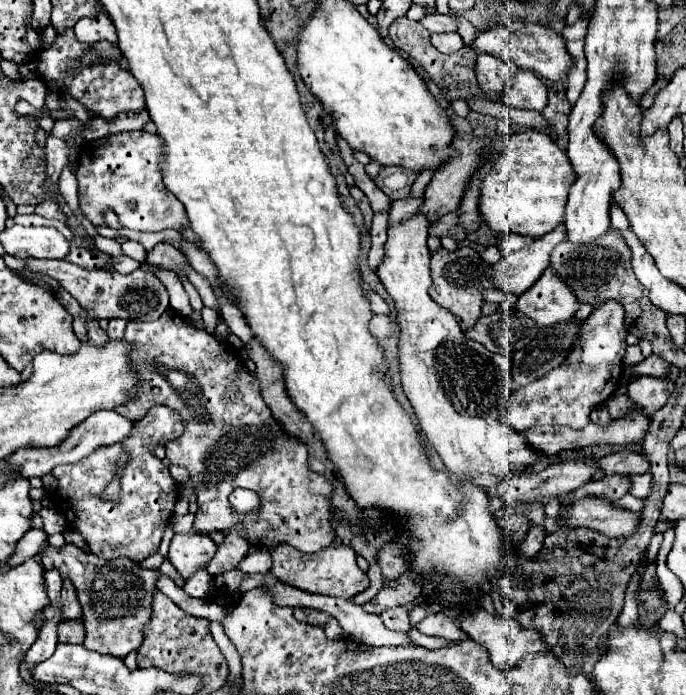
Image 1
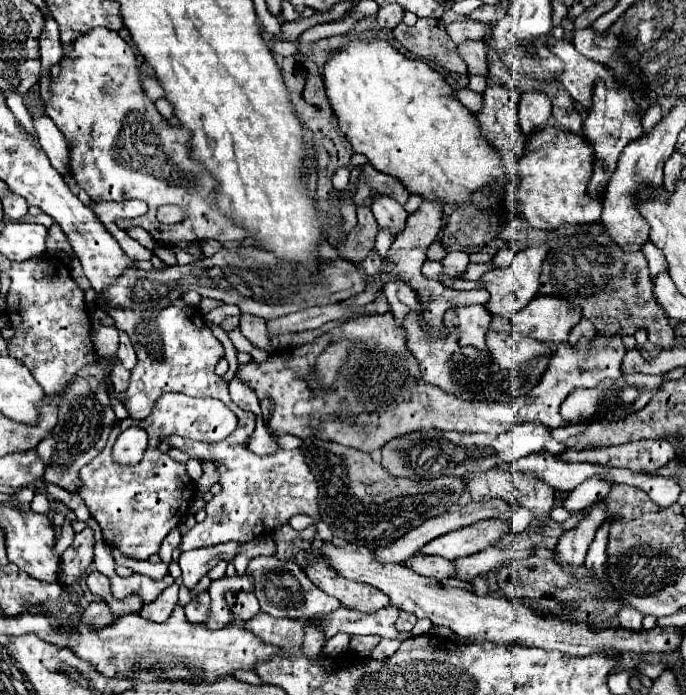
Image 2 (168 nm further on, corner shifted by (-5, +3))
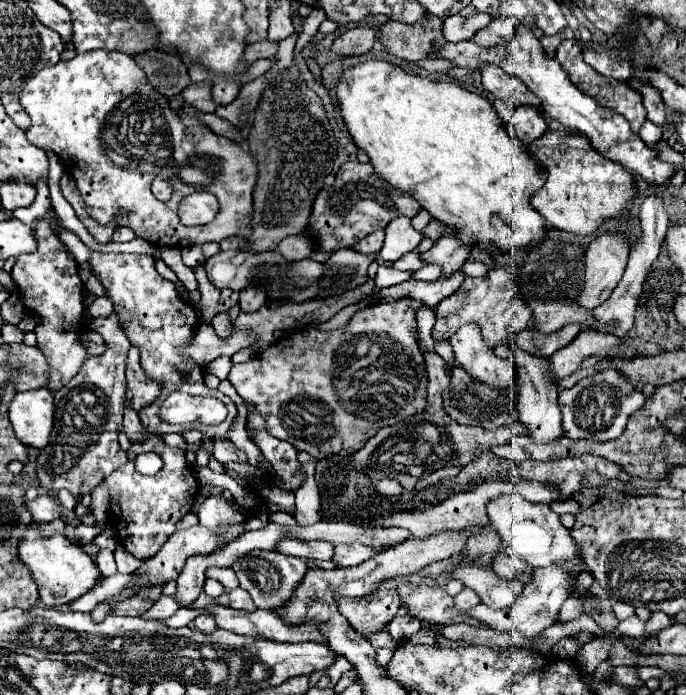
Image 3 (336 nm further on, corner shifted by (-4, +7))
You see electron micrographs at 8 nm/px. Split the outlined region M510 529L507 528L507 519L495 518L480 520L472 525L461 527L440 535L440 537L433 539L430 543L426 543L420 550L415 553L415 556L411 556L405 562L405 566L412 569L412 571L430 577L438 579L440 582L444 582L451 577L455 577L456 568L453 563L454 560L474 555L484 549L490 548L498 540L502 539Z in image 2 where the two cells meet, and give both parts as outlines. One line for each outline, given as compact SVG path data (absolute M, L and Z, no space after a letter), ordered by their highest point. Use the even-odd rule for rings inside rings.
M505 518L480 520L440 535L426 543L415 555L439 556L453 562L490 548L509 531Z
M411 556L405 562L405 566L408 566L412 571L418 573L418 575L438 579L440 582L444 582L451 577L454 578L456 572L452 561L439 556Z

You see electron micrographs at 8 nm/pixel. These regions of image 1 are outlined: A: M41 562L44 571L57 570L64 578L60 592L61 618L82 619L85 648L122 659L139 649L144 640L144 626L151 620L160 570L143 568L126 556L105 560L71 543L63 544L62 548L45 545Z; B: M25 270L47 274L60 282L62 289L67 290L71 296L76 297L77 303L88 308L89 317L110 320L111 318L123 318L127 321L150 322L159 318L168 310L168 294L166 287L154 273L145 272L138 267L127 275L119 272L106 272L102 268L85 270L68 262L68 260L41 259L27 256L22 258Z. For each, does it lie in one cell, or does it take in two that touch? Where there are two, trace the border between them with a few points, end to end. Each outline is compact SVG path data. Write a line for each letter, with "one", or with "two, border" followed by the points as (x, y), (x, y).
A: two, border (64, 579), (66, 578), (74, 588), (82, 618)
B: one

